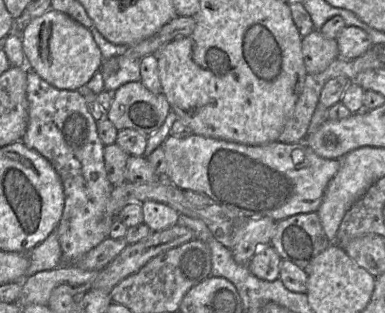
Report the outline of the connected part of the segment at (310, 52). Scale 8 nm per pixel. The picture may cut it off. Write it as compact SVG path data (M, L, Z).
M316 29L302 38L301 46L304 64L309 74L320 73L335 59L341 58L336 39L326 38Z

